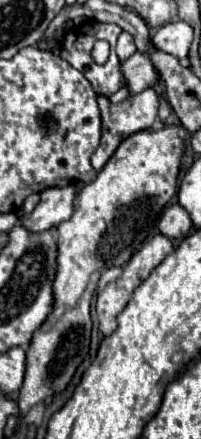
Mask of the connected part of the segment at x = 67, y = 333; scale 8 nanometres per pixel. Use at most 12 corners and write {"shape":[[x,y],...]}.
{"shape":[[177,125],[129,135],[57,227],[55,307],[27,349],[21,417],[89,351],[103,269],[177,193]]}

